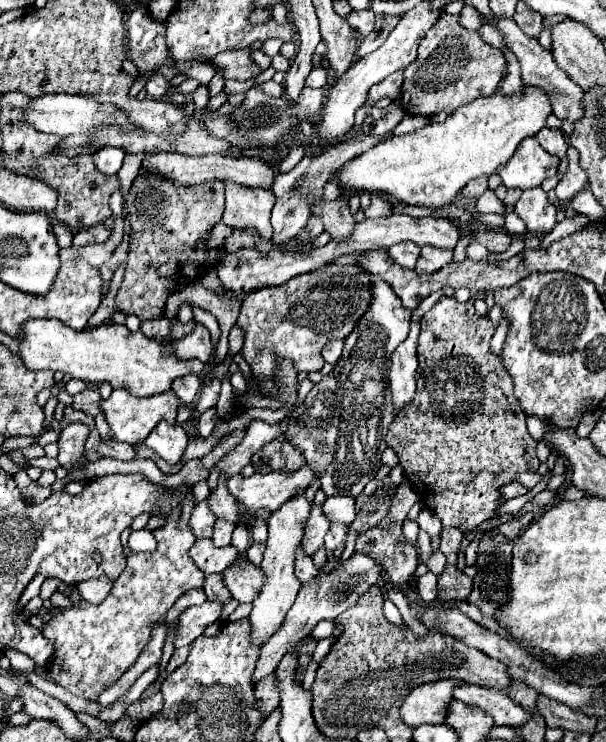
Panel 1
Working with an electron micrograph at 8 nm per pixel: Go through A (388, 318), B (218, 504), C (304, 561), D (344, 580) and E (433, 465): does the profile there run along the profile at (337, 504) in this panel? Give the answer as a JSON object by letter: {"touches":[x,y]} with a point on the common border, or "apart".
{"A":{"touches":[342,495]},"B":"apart","C":"apart","D":"apart","E":"apart"}

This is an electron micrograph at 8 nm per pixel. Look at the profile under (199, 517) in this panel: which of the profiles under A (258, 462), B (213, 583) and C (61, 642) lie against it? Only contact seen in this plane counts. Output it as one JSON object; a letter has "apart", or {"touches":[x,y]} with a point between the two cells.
{"A":"apart","B":"apart","C":{"touches":[189,522]}}

